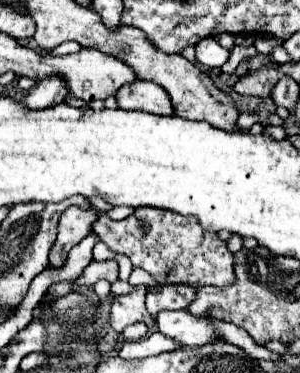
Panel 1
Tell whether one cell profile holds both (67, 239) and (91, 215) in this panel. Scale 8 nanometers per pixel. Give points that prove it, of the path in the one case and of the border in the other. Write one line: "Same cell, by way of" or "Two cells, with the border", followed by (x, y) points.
Same cell, by way of (81, 228)

